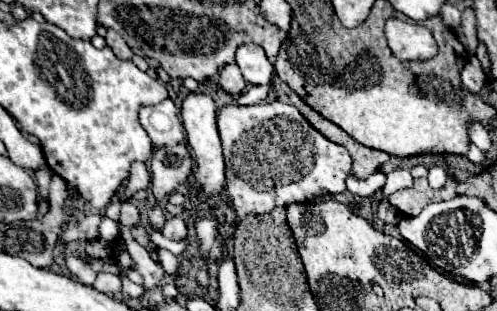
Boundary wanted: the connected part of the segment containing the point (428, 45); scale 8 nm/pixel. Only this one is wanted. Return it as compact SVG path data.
M390 18L386 22L386 38L390 50L400 60L428 60L436 56L438 48L432 32L426 26L416 22L404 22L398 18Z

